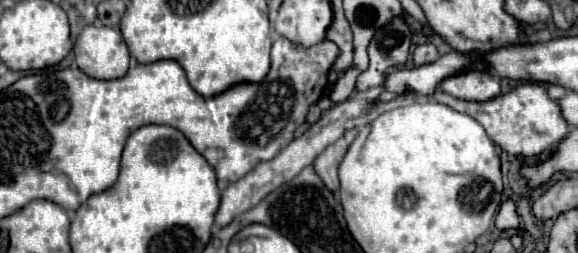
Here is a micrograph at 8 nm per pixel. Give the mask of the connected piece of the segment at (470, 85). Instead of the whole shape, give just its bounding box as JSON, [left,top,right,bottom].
[441,69,501,101]

